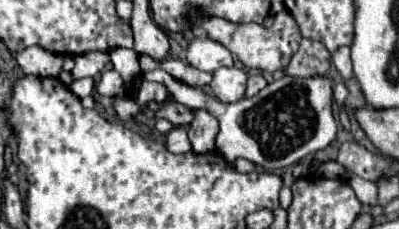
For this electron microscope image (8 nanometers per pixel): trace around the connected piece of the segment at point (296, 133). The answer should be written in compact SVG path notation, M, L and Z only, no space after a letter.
M163 69L143 73L143 77L167 85L171 97L181 105L193 111L207 109L213 117L217 117L221 125L221 131L217 135L217 151L225 157L227 163L243 157L261 169L275 171L297 163L309 153L325 149L337 133L337 125L331 113L333 81L329 77L283 77L269 83L255 97L241 99L237 103L221 103L215 95L209 95L197 87L189 87L187 83L173 79Z

